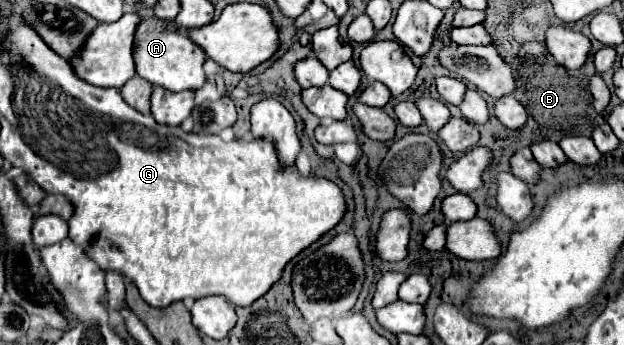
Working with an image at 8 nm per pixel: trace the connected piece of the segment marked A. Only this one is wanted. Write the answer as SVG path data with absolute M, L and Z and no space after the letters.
M156 16L140 18L136 26L136 44L134 44L134 58L136 58L136 74L148 80L154 86L164 86L166 90L180 92L180 90L198 90L206 76L204 76L204 60L206 54L200 50L192 38L184 30L178 30L172 22L160 22Z

